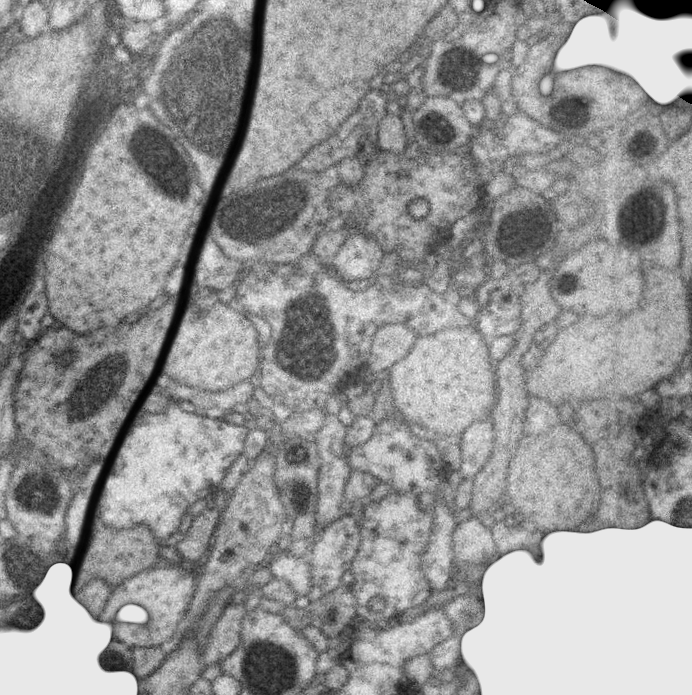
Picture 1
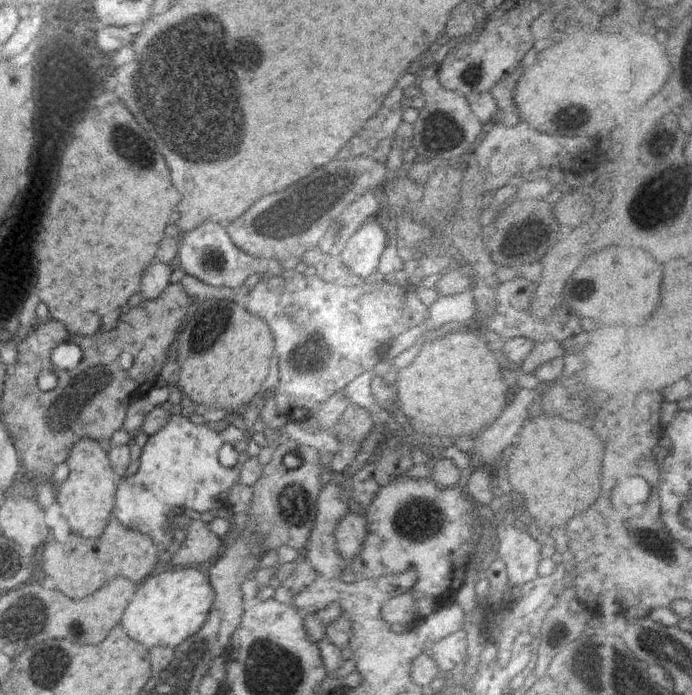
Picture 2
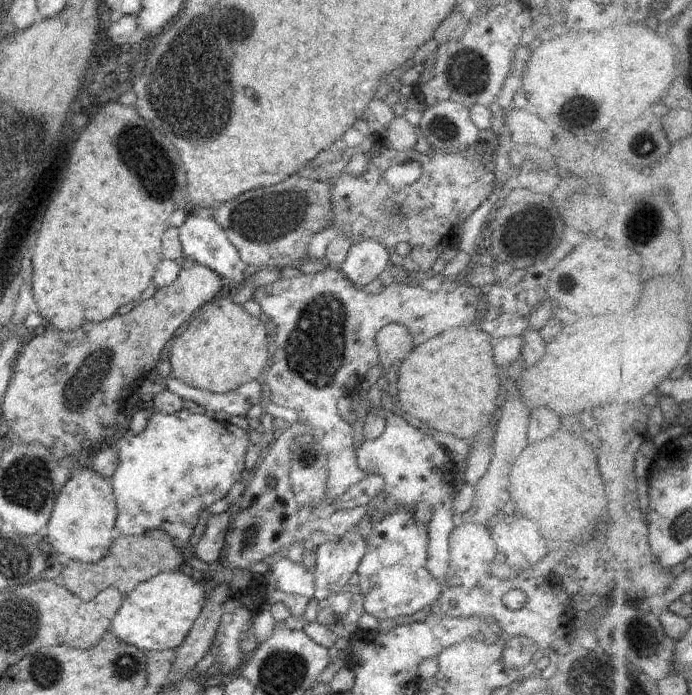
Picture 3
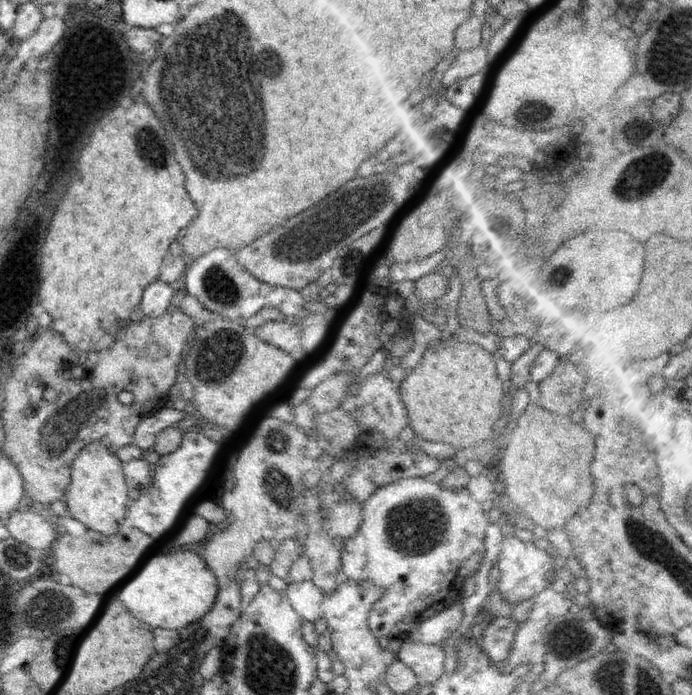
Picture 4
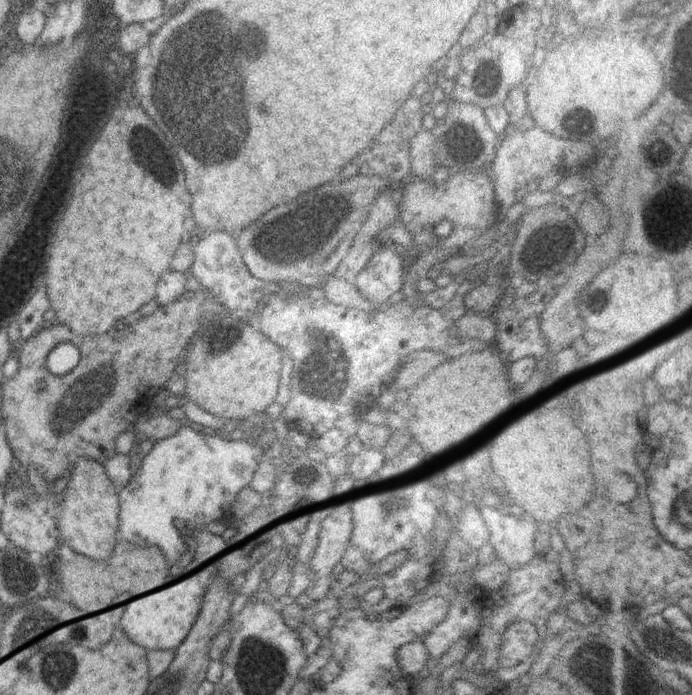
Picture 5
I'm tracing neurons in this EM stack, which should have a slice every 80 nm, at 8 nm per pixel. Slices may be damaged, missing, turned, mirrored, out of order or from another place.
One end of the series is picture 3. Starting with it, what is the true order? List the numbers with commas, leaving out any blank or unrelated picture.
3, 1, 5, 2, 4

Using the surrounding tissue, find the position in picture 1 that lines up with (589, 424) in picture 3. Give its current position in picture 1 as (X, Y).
(583, 422)

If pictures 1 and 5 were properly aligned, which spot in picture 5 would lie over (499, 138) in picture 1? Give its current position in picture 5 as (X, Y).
(521, 148)

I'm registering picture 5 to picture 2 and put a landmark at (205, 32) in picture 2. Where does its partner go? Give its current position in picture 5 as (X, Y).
(214, 26)

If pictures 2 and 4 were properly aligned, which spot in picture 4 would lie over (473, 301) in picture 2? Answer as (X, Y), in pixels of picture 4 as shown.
(464, 302)

